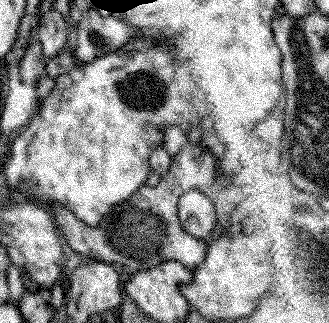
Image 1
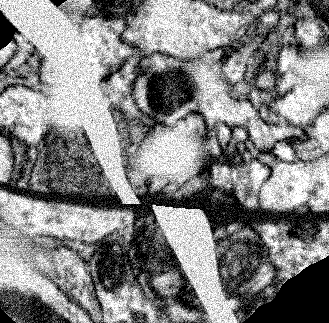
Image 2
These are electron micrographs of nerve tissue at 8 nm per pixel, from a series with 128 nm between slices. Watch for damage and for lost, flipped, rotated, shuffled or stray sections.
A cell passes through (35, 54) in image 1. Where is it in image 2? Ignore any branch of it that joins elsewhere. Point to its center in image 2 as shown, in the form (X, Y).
(80, 284)

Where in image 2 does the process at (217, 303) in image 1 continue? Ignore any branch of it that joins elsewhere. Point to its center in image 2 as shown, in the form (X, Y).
(182, 26)

